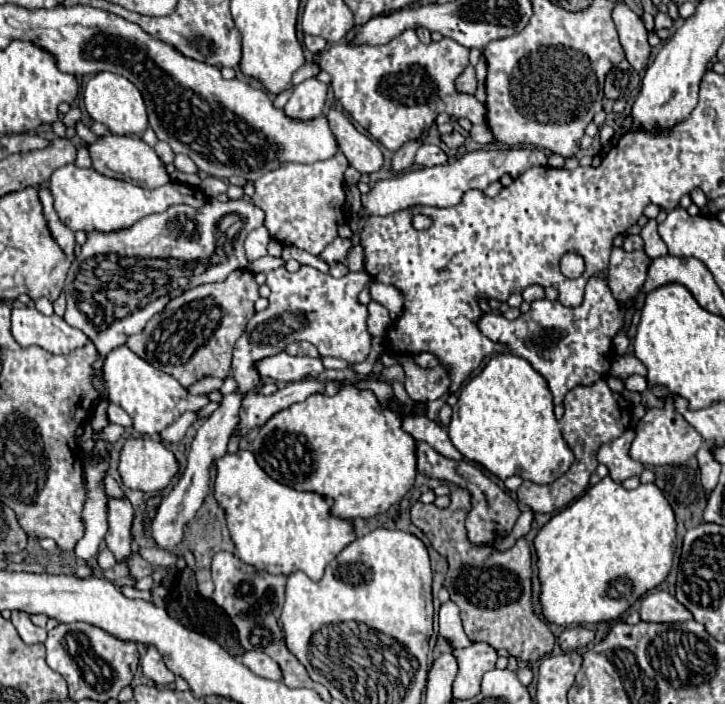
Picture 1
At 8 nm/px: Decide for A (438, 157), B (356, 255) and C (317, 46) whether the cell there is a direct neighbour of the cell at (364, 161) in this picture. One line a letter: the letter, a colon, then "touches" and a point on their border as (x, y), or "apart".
A: apart
B: apart
C: apart

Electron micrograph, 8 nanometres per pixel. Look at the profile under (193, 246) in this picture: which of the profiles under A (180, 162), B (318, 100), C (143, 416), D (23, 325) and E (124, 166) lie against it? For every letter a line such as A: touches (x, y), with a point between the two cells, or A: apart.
A: apart
B: apart
C: touches (115, 348)
D: touches (76, 328)
E: apart

